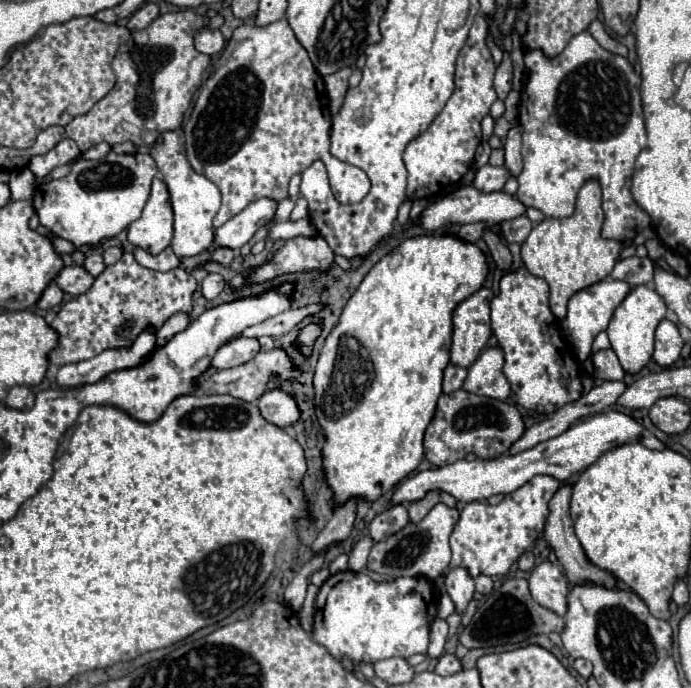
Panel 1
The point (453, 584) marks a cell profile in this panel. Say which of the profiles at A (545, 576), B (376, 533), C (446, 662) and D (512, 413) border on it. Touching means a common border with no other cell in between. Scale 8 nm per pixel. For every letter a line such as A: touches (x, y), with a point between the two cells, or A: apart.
A: apart
B: apart
C: apart
D: apart

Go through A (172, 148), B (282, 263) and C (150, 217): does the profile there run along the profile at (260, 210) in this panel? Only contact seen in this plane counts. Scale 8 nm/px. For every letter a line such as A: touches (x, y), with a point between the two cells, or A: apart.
A: touches (214, 237)
B: apart
C: apart

